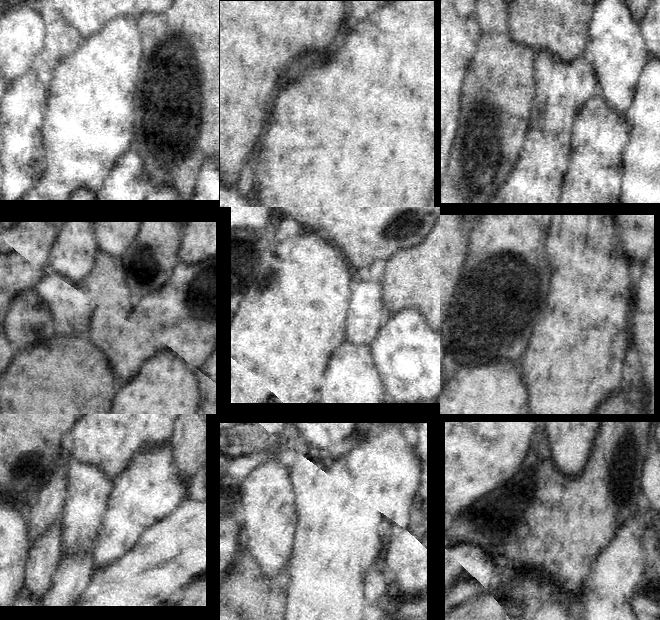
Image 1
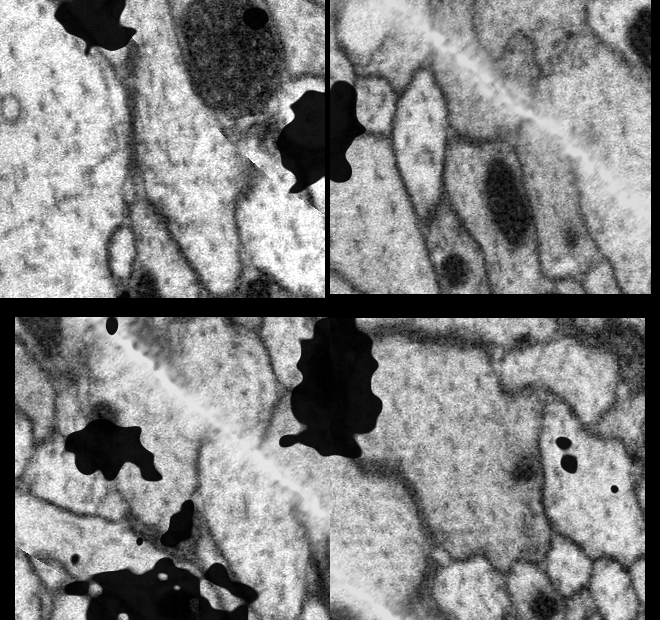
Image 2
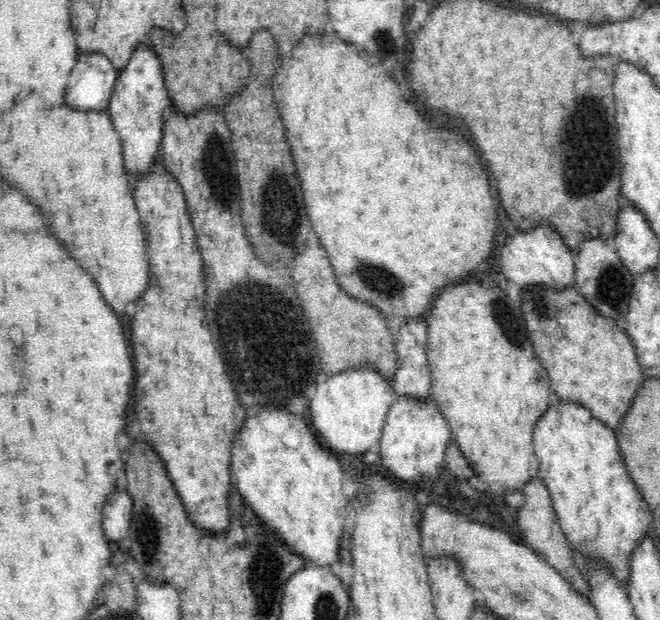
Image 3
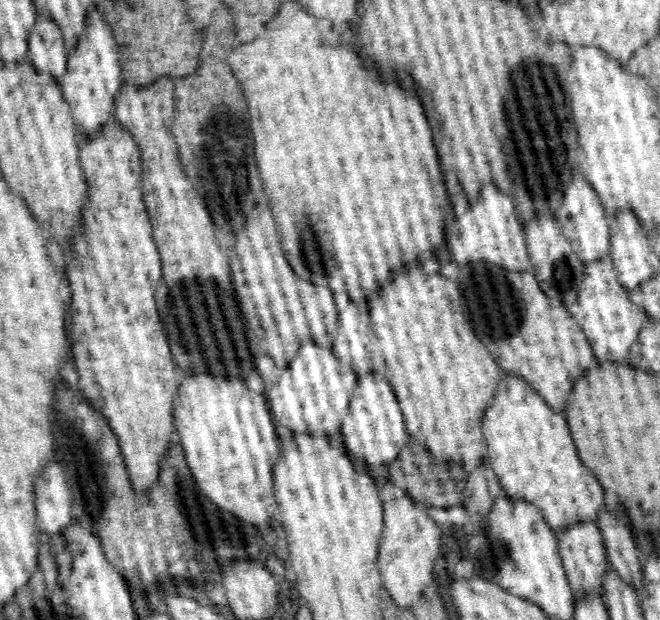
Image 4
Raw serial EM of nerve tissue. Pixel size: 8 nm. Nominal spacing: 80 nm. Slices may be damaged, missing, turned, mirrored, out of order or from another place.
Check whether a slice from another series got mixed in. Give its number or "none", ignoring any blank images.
none

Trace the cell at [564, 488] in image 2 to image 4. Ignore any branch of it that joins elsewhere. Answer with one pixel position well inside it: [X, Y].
[623, 150]

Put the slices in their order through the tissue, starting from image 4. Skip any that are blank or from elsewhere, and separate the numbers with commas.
4, 1, 3, 2

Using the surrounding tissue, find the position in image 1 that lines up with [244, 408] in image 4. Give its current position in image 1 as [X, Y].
[461, 380]

